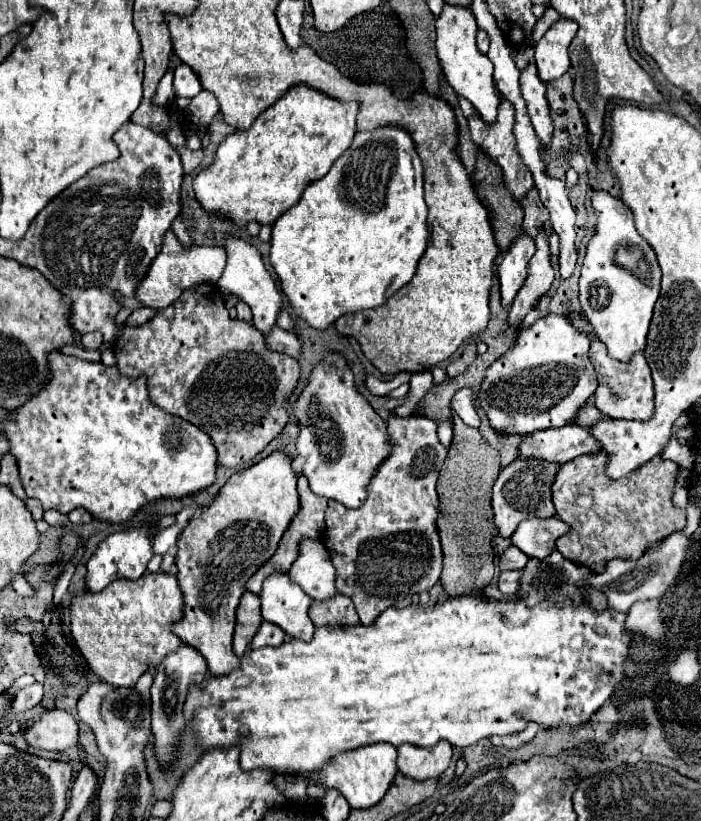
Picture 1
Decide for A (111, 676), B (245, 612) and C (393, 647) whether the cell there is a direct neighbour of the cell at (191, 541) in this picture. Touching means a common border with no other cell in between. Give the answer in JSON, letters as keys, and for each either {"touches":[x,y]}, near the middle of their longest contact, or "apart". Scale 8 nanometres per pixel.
{"A":{"touches":[182,612]},"B":{"touches":[234,626]},"C":{"touches":[230,672]}}

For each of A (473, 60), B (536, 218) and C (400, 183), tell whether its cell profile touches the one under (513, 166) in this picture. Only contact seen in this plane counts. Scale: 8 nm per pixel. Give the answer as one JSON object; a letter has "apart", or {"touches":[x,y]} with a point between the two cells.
{"A":{"touches":[496,115]},"B":{"touches":[527,194]},"C":"apart"}

